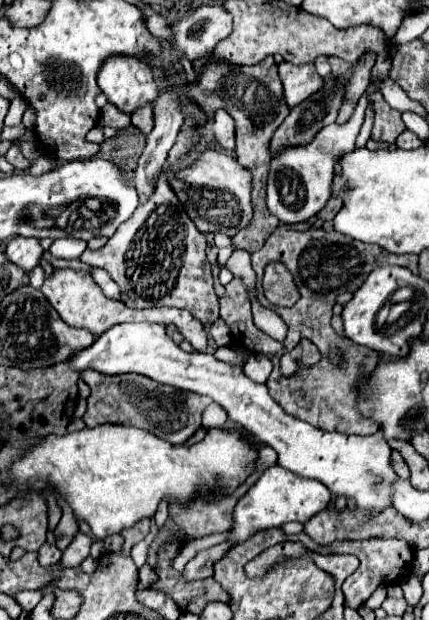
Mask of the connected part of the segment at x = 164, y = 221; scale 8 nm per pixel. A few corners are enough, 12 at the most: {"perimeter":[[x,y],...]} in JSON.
{"perimeter":[[163,169],[103,249],[133,309],[219,319],[205,235]]}

